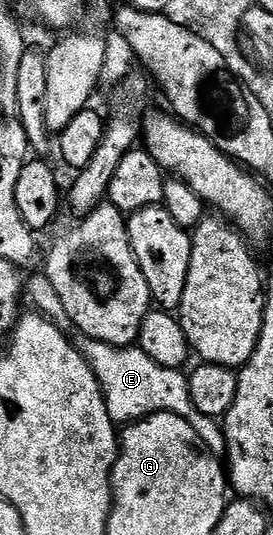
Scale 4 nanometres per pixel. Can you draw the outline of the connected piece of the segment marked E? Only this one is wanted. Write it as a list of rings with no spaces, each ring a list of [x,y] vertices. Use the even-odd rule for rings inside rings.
[[[84,335],[78,338],[75,341],[77,350],[91,367],[105,400],[107,415],[114,423],[141,421],[152,413],[179,415],[179,419],[187,419],[187,423],[191,423],[198,442],[214,458],[224,458],[225,434],[222,426],[214,418],[200,413],[195,403],[191,403],[189,378],[181,369],[159,367],[159,363],[155,363],[155,359],[139,347],[108,345]]]

